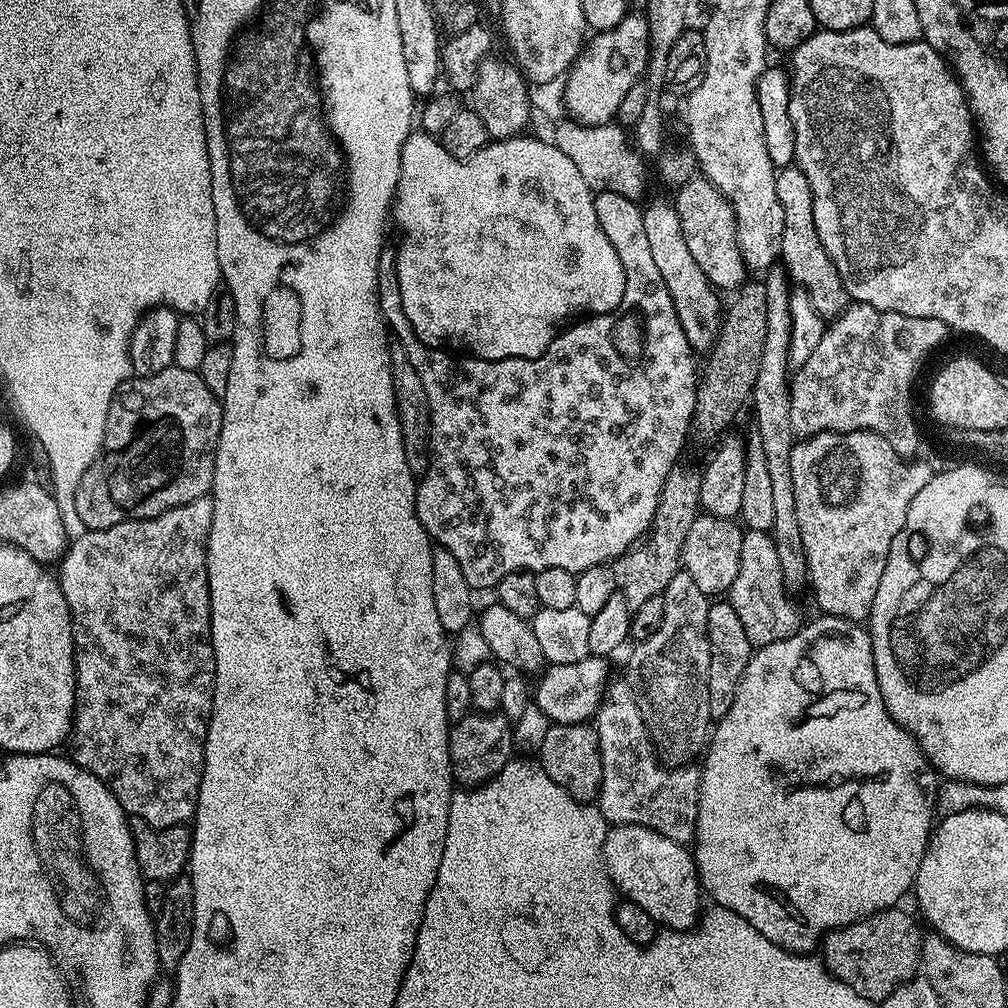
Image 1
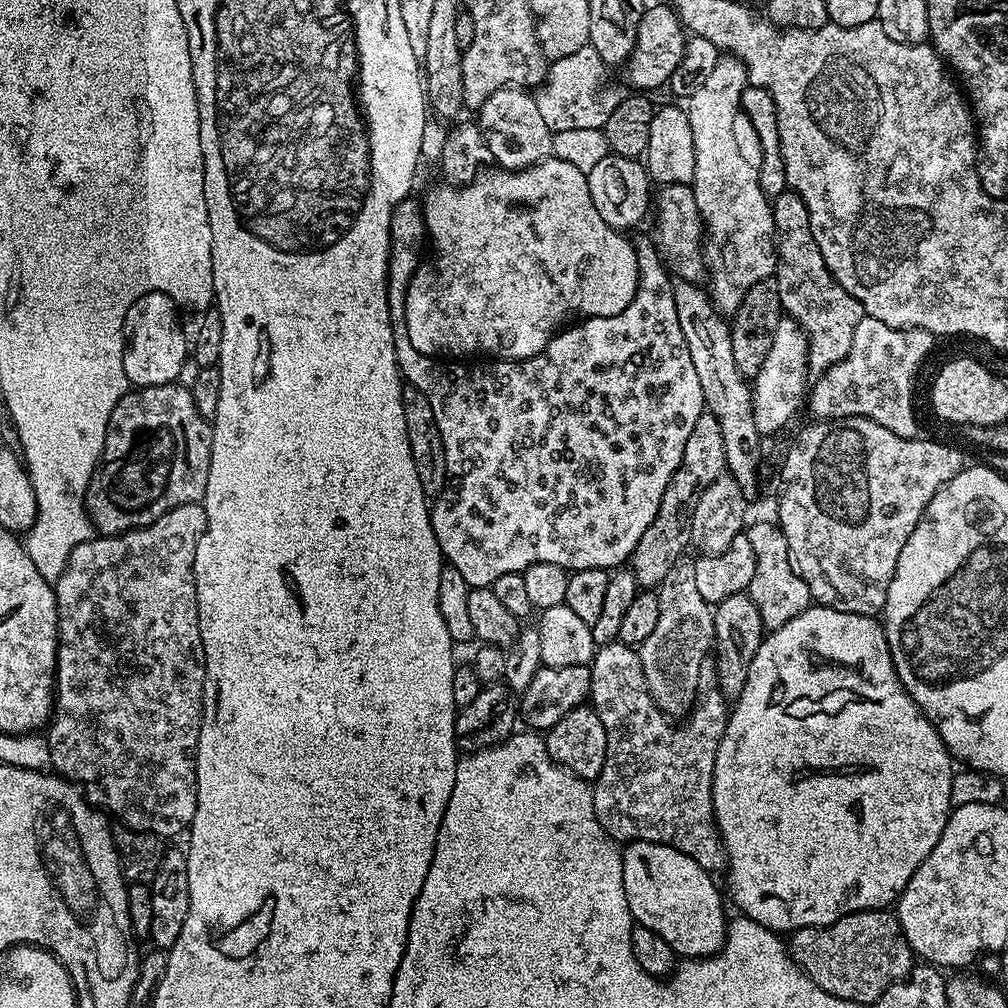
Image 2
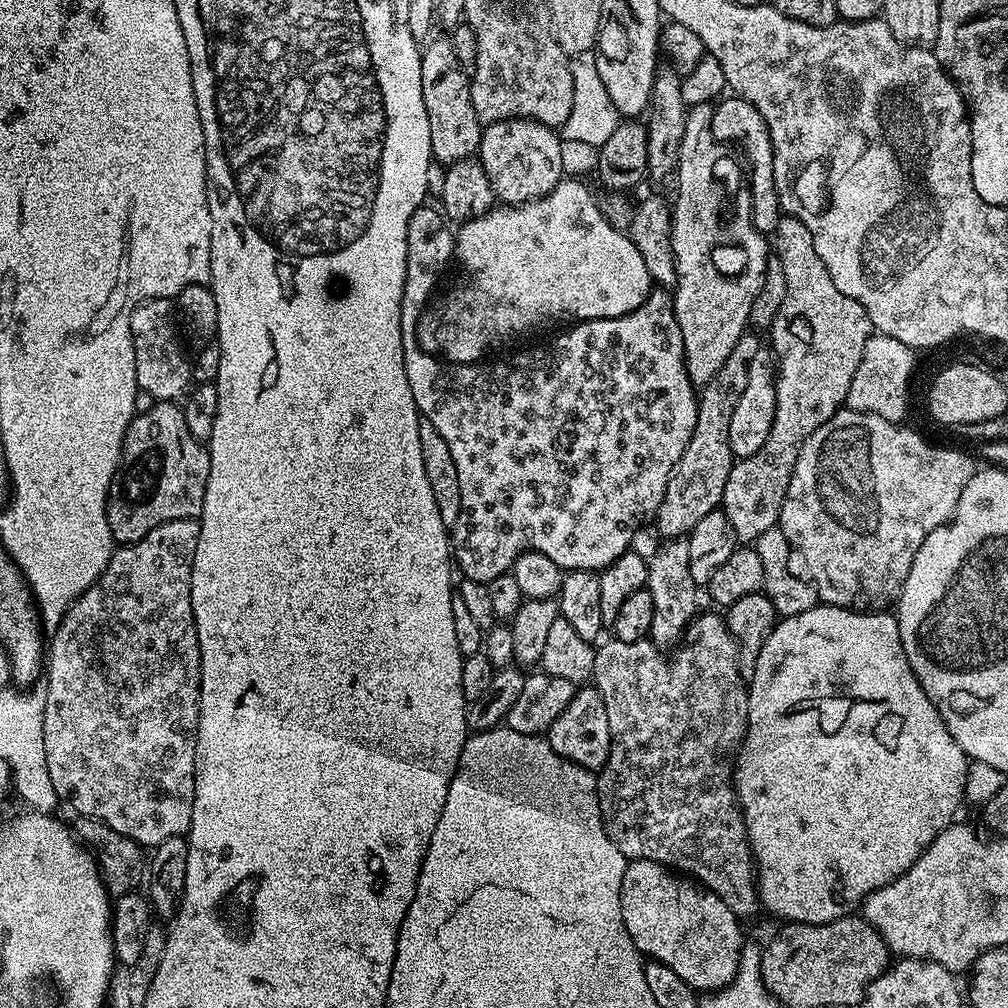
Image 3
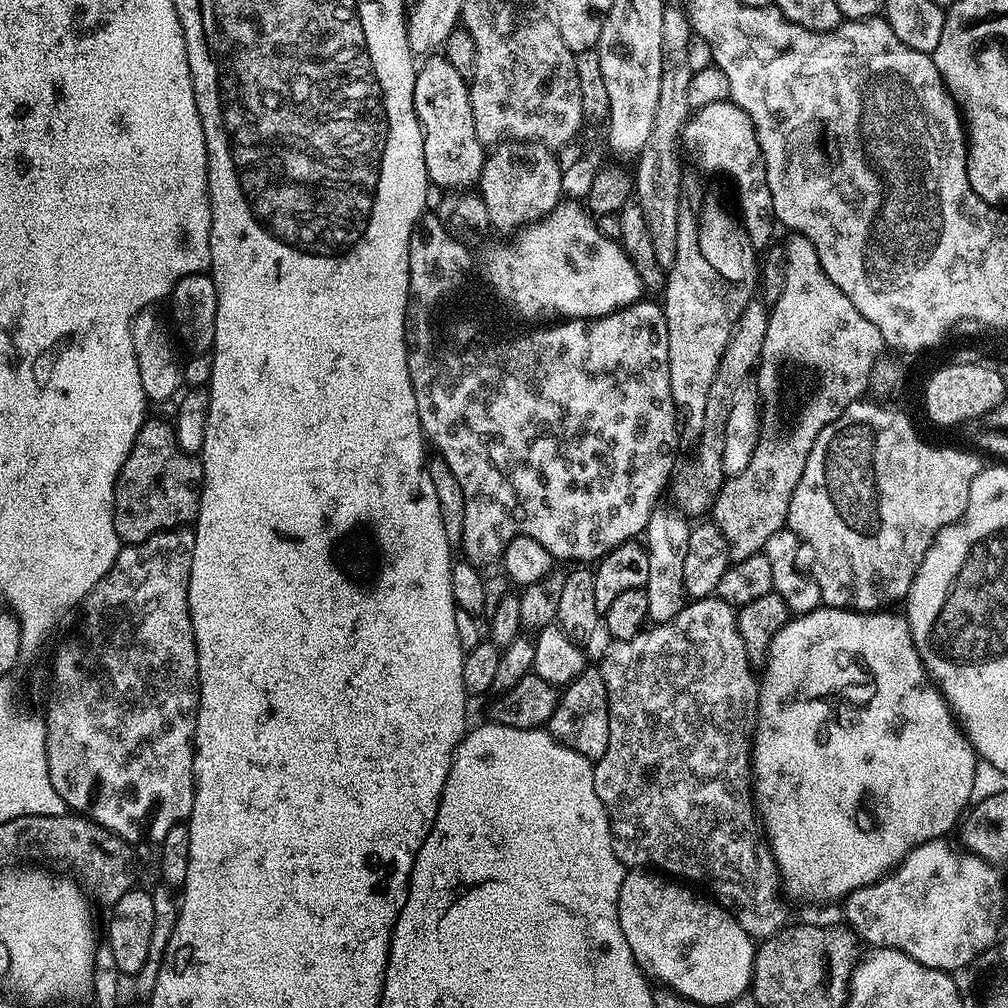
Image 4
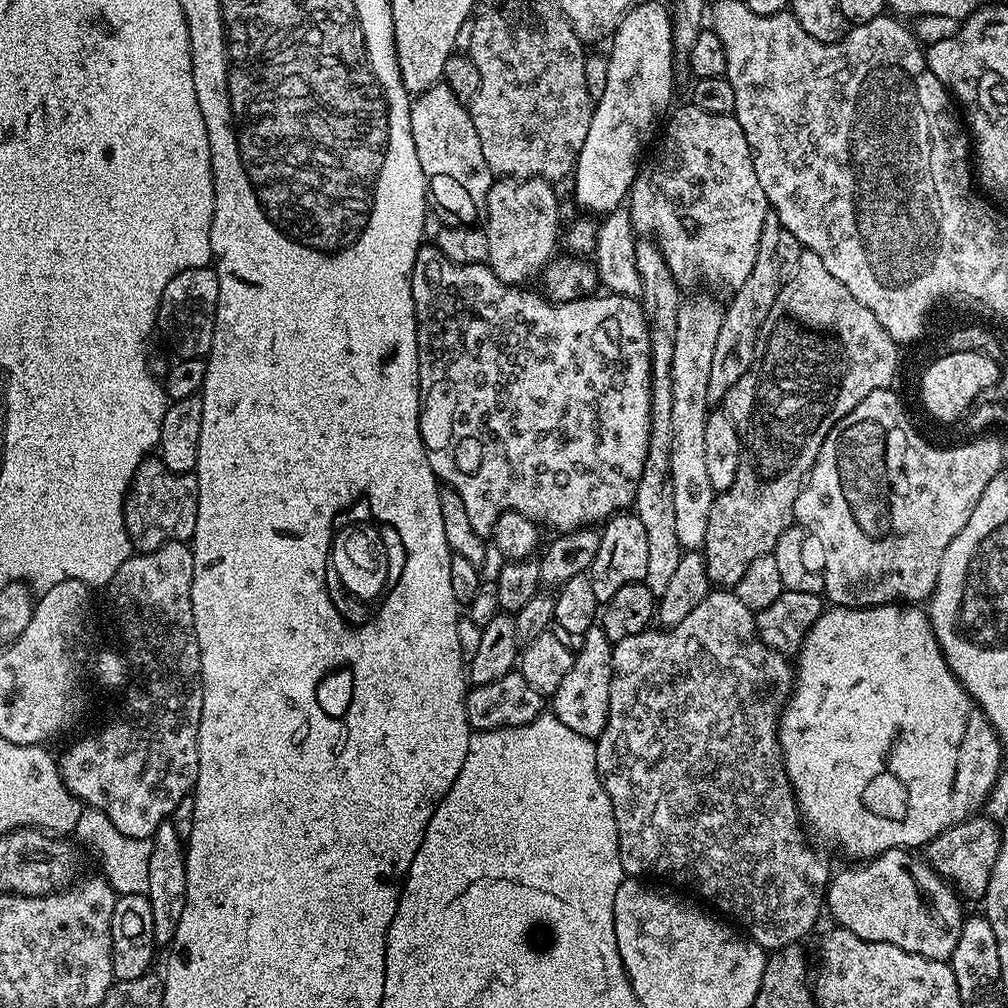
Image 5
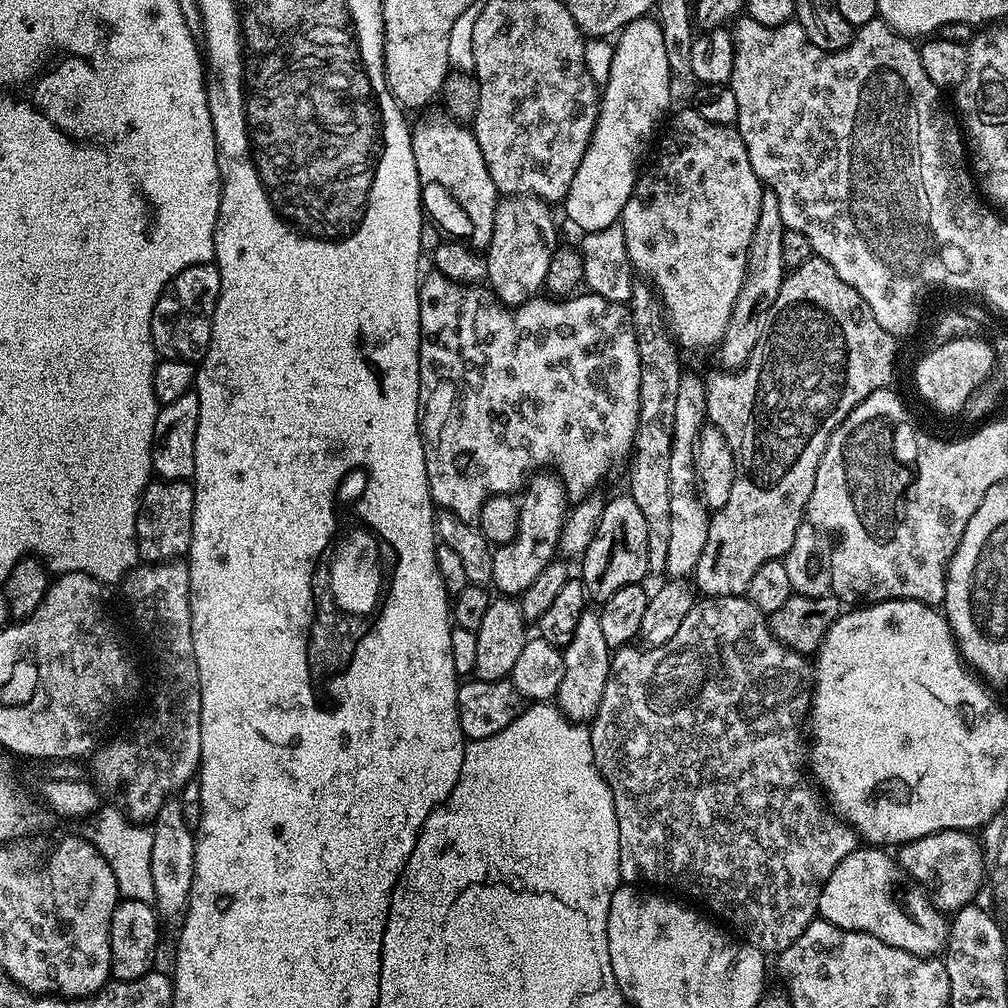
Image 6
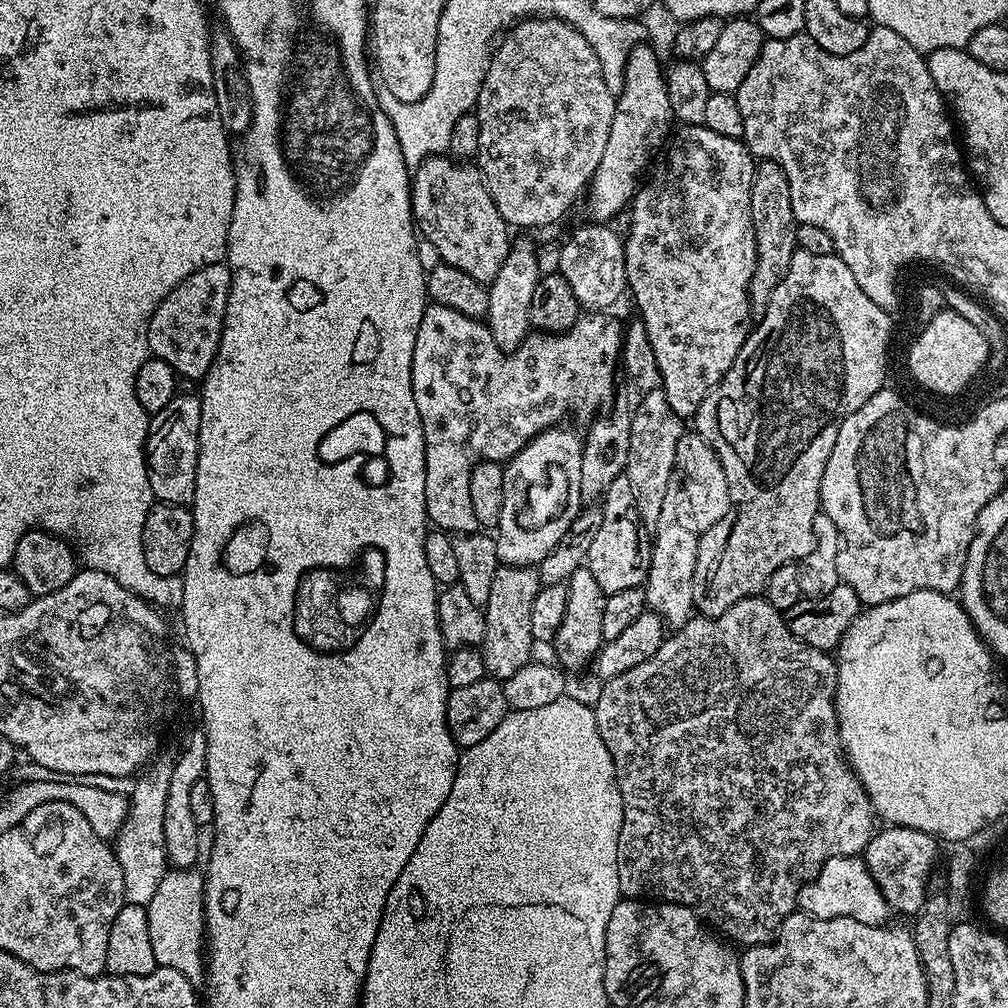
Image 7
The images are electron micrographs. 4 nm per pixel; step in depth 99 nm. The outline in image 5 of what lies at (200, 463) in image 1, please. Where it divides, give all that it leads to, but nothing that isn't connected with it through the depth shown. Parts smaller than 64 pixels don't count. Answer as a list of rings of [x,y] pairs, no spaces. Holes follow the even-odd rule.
[[[145,458],[124,496],[124,521],[133,549],[153,552],[171,540],[191,541],[196,533],[199,497],[200,487],[192,472],[171,472],[163,460]]]

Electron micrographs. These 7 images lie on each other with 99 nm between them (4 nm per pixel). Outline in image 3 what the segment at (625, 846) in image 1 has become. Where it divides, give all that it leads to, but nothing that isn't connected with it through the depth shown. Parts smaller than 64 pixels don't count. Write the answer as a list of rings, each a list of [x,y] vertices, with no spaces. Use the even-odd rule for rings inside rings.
[[[634,860],[629,863],[622,878],[620,901],[622,922],[626,922],[626,930],[636,949],[645,957],[674,970],[674,974],[678,974],[678,978],[682,978],[682,982],[689,984],[693,990],[715,993],[717,988],[725,988],[740,971],[740,954],[746,947],[744,932],[740,929],[741,917],[733,914],[718,894],[709,892],[695,879],[685,878],[654,860]]]

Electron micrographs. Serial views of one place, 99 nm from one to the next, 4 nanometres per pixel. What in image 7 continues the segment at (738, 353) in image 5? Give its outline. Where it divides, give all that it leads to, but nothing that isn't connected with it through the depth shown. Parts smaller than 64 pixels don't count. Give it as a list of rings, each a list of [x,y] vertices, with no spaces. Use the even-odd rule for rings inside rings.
[[[760,160],[752,169],[750,186],[750,210],[752,211],[752,229],[756,239],[756,265],[748,287],[749,301],[767,302],[770,294],[782,282],[790,266],[792,253],[797,251],[797,222],[794,210],[790,206],[790,188],[782,168],[773,160]]]

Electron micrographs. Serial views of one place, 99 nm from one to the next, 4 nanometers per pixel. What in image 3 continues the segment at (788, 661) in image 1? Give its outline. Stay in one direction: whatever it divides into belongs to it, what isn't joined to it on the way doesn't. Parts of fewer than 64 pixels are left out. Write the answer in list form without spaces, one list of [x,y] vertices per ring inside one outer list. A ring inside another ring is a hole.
[[[820,602],[817,603],[815,608],[806,610],[802,614],[783,617],[766,638],[766,642],[758,654],[758,662],[754,666],[754,674],[747,681],[747,685],[748,729],[744,731],[744,738],[741,740],[739,749],[734,756],[734,791],[736,803],[740,806],[740,813],[744,816],[744,825],[748,831],[748,845],[752,847],[754,879],[760,893],[760,903],[765,913],[767,911],[773,912],[774,915],[781,916],[781,921],[784,922],[794,924],[828,924],[831,920],[837,920],[843,916],[855,913],[858,905],[871,892],[879,888],[885,888],[890,882],[894,882],[902,874],[906,874],[906,870],[910,870],[910,866],[914,866],[914,862],[928,848],[928,844],[934,842],[936,835],[953,823],[955,816],[952,815],[959,810],[960,804],[962,805],[962,801],[965,799],[964,787],[966,786],[967,768],[970,763],[968,755],[964,753],[962,746],[958,746],[958,742],[954,742],[954,738],[950,734],[950,730],[946,730],[946,726],[942,722],[934,702],[930,702],[930,698],[926,698],[926,690],[922,690],[914,670],[910,670],[910,662],[906,662],[906,650],[902,650],[902,638],[898,634],[898,622],[895,615],[888,610],[882,612],[852,612],[848,608],[839,608],[833,604]]]

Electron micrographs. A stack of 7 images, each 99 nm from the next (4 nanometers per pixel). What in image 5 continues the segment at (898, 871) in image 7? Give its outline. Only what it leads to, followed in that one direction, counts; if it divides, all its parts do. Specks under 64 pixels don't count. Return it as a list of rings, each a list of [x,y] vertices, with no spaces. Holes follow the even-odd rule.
[[[973,814],[961,824],[938,833],[926,845],[926,859],[938,875],[948,881],[961,897],[979,901],[986,894],[994,862],[1000,853],[1001,829],[984,814]]]

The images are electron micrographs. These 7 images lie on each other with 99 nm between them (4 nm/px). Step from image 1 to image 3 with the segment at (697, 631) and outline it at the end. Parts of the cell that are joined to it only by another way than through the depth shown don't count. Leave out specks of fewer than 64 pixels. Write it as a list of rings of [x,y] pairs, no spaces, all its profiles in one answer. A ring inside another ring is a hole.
[[[672,538],[664,542],[664,545],[648,560],[646,587],[650,598],[654,598],[654,622],[650,639],[657,646],[672,643],[675,645],[687,633],[688,625],[698,615],[698,609],[696,609],[698,585],[691,577],[689,549],[687,539]]]

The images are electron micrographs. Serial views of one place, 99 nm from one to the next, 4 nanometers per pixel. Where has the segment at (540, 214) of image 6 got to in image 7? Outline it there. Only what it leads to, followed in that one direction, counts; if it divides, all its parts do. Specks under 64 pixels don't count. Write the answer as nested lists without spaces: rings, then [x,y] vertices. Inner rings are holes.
[[[526,240],[517,243],[515,241],[509,249],[508,257],[503,260],[502,269],[498,270],[498,274],[488,286],[488,308],[484,318],[495,344],[506,354],[513,352],[528,334],[531,327],[530,301],[541,274],[533,246]]]

